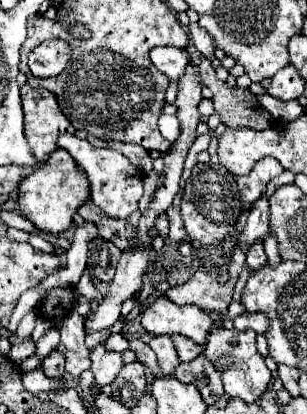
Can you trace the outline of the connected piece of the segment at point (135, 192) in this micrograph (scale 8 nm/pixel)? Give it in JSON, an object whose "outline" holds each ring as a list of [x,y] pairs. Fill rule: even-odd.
{"outline":[[[75,135],[61,137],[57,147],[69,151],[79,169],[87,175],[91,189],[90,200],[111,219],[127,219],[133,211],[137,211],[137,203],[143,195],[143,171],[137,169],[125,155],[113,149],[95,149],[85,139],[77,139]]]}

